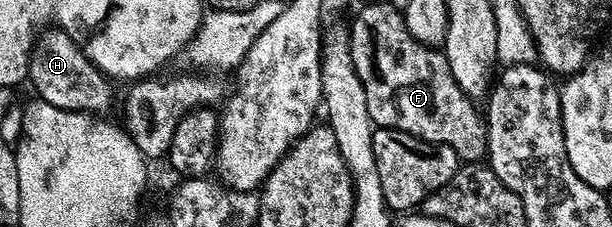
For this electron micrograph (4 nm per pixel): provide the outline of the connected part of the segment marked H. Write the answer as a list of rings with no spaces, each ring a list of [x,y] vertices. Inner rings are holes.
[[[49,26],[34,41],[29,58],[28,81],[35,88],[36,97],[63,110],[105,114],[113,104],[110,77],[100,72],[83,54],[78,44],[63,29]]]

